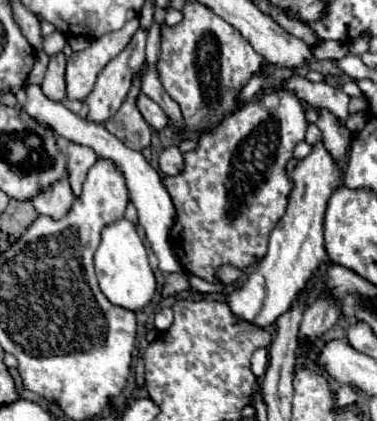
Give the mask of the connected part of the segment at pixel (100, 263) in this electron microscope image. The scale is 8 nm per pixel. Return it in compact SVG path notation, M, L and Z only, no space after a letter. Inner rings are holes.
M125 217L117 219L115 223L107 225L101 231L101 243L99 243L99 249L95 251L95 273L103 295L113 305L119 305L129 311L137 311L145 307L157 291L155 275L147 259L147 249L137 233L137 227Z

